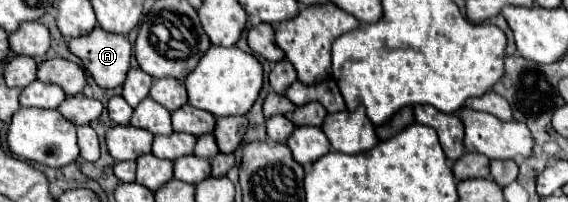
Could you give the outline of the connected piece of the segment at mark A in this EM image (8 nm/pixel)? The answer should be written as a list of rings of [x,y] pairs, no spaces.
[[[94,27],[88,35],[70,39],[68,49],[82,61],[84,69],[94,77],[98,87],[114,89],[124,83],[132,55],[132,45],[126,35]]]

